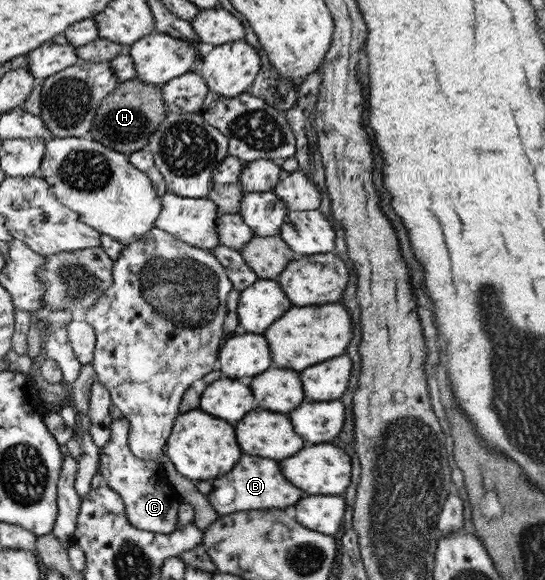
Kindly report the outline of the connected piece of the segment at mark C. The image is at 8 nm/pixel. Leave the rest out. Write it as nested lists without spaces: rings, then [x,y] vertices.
[[[124,417],[111,419],[111,439],[104,448],[100,448],[99,454],[99,471],[105,478],[105,484],[112,487],[122,497],[126,503],[127,518],[136,527],[144,532],[172,534],[177,529],[176,521],[178,516],[178,508],[182,502],[181,494],[176,490],[175,486],[167,477],[166,471],[163,467],[154,461],[145,461],[137,456],[130,447],[130,432],[131,426],[128,419]]]

